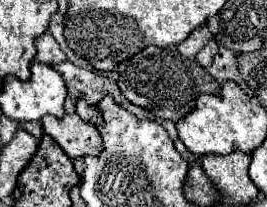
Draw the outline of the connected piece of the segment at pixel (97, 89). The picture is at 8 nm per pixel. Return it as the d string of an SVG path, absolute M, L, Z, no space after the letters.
M65 60L63 64L55 64L53 66L65 80L67 84L67 90L69 90L69 96L77 102L77 100L85 100L89 106L97 108L99 110L99 102L105 94L111 94L113 100L119 104L119 106L125 106L125 108L133 108L135 114L139 118L149 118L149 112L143 110L143 108L135 108L129 104L129 100L125 96L121 96L121 90L117 86L117 82L109 80L109 78L101 78L101 74L97 72L91 72L91 70L85 70L85 68L79 68L75 64L71 64L69 60Z

